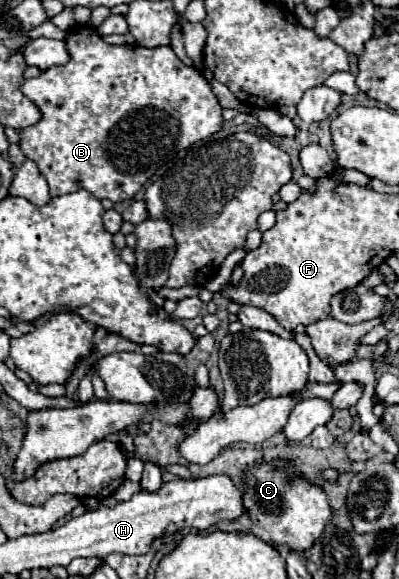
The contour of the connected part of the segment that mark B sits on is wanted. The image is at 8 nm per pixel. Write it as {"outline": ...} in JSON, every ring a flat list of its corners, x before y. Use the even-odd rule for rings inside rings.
{"outline":[[84,25,70,29,66,43,70,51,70,61,66,65,50,67,40,77,28,79,22,85,26,97,42,111,42,119,36,125,18,131,20,149,46,177,50,197,86,189,94,197,110,199,112,203,132,199,154,171,178,151,222,129,224,109,212,93,210,83,204,79,202,71,182,63,172,47,162,45,146,49,136,43,116,47,104,43,94,29]]}

